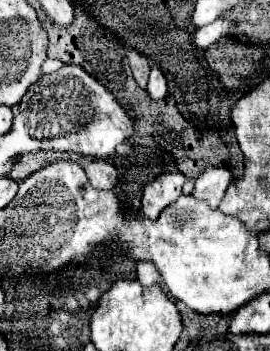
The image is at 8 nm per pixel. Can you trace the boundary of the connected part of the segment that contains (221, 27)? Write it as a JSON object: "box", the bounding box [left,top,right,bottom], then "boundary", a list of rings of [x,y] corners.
{"box":[193,19,231,49],"boundary":[[[217,19],[217,21],[209,23],[207,27],[195,31],[195,35],[193,35],[193,43],[195,43],[197,49],[207,49],[207,47],[209,47],[211,43],[215,43],[219,37],[227,35],[229,29],[231,29],[231,21],[227,21],[227,19],[223,19],[223,21]]]}

